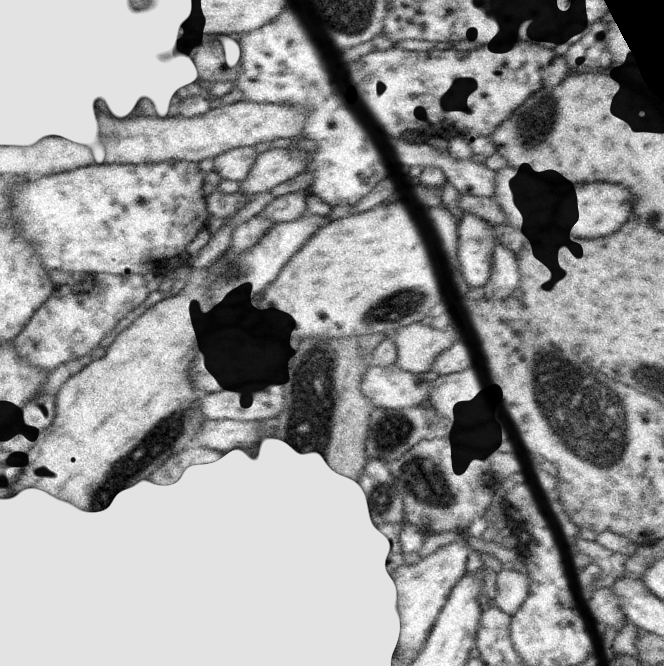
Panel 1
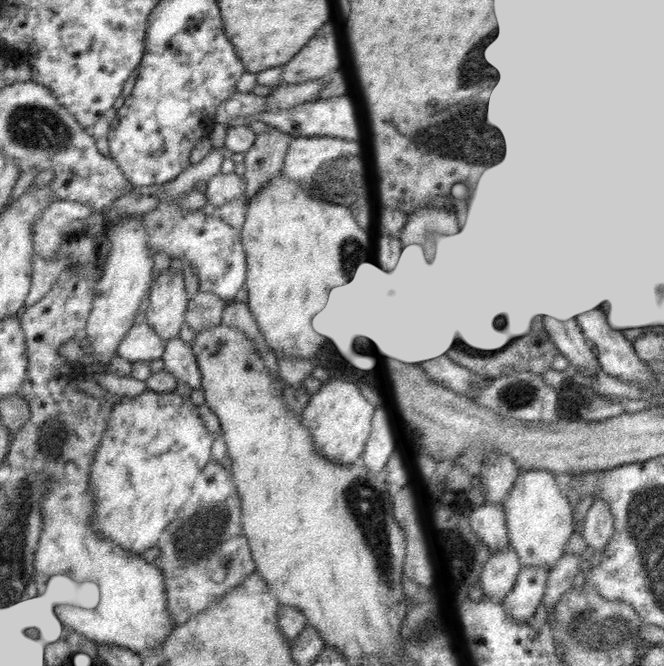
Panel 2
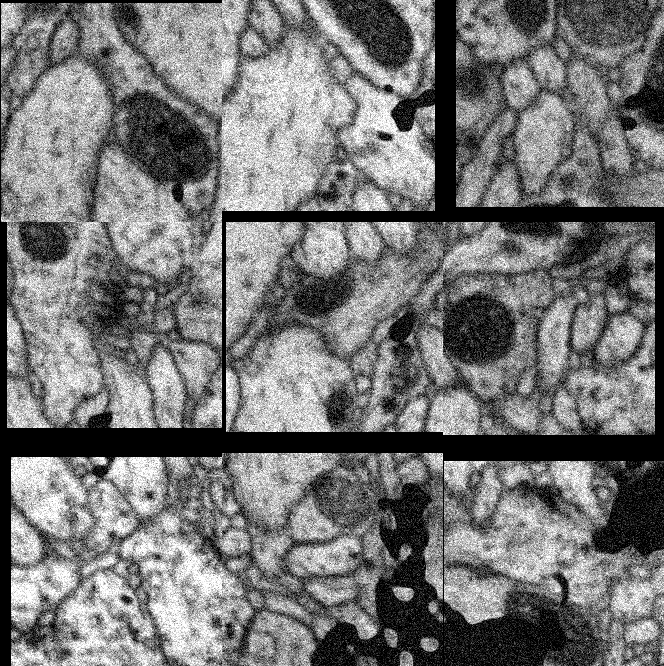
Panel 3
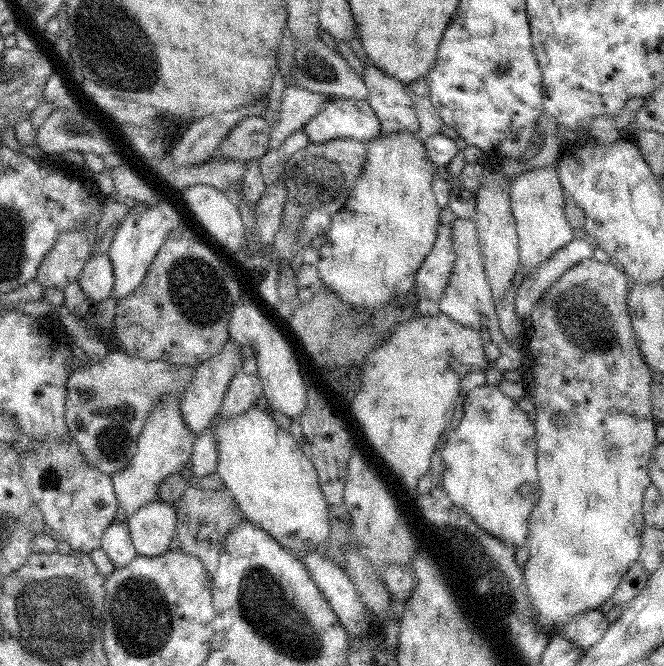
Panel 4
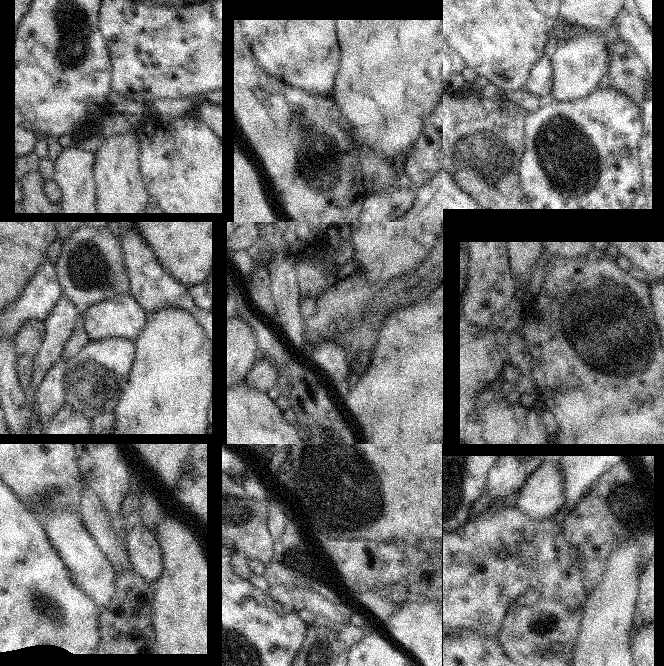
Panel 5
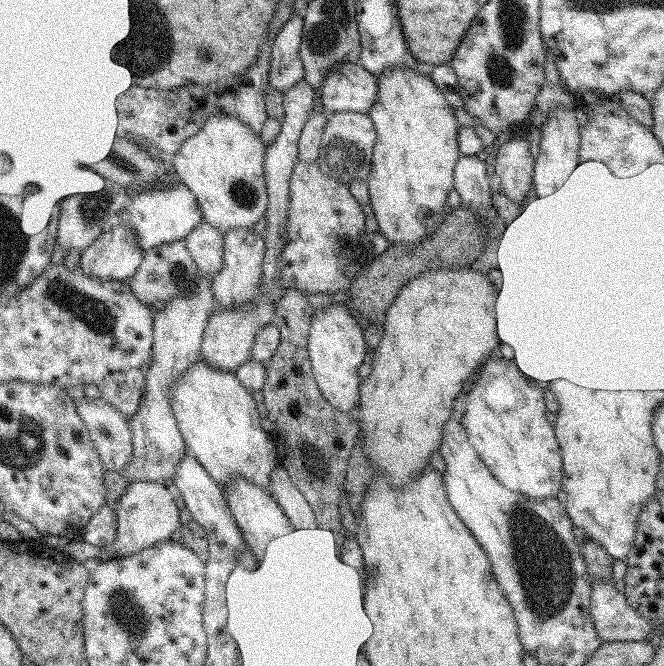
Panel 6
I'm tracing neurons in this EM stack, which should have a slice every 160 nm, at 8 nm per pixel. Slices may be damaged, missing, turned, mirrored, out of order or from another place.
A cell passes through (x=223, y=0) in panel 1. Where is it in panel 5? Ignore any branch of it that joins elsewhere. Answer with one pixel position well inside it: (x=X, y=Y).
(x=191, y=174)

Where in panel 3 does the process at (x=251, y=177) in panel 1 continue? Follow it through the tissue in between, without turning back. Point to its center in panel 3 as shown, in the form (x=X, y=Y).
(x=168, y=386)

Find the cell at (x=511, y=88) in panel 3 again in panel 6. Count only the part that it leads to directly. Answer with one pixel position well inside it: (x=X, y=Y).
(x=146, y=515)

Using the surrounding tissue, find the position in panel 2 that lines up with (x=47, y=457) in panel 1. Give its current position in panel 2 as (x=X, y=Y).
(x=331, y=640)

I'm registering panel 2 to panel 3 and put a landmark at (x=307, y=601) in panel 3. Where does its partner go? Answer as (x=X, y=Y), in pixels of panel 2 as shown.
(x=302, y=73)

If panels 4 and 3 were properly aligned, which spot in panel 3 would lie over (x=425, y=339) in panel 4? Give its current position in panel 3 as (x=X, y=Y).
(x=230, y=333)

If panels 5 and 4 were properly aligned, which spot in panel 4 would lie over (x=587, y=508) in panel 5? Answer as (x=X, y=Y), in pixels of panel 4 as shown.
(x=154, y=275)

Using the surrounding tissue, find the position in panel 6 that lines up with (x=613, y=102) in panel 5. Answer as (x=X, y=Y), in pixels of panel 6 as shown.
(x=176, y=565)

